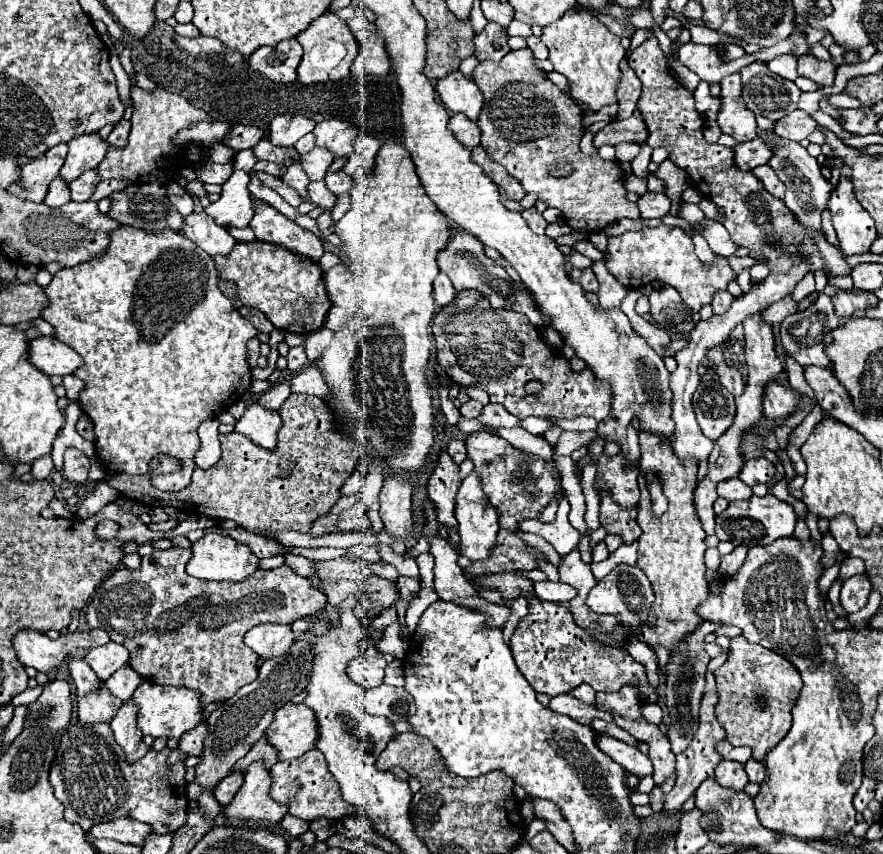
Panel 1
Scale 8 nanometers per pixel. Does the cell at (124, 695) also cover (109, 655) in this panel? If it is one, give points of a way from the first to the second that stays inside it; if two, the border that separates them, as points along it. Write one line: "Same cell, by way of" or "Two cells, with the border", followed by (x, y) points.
Two cells, with the border (103, 683), (109, 677), (111, 677), (111, 675), (114, 675), (115, 671), (118, 671), (121, 667), (126, 666)

